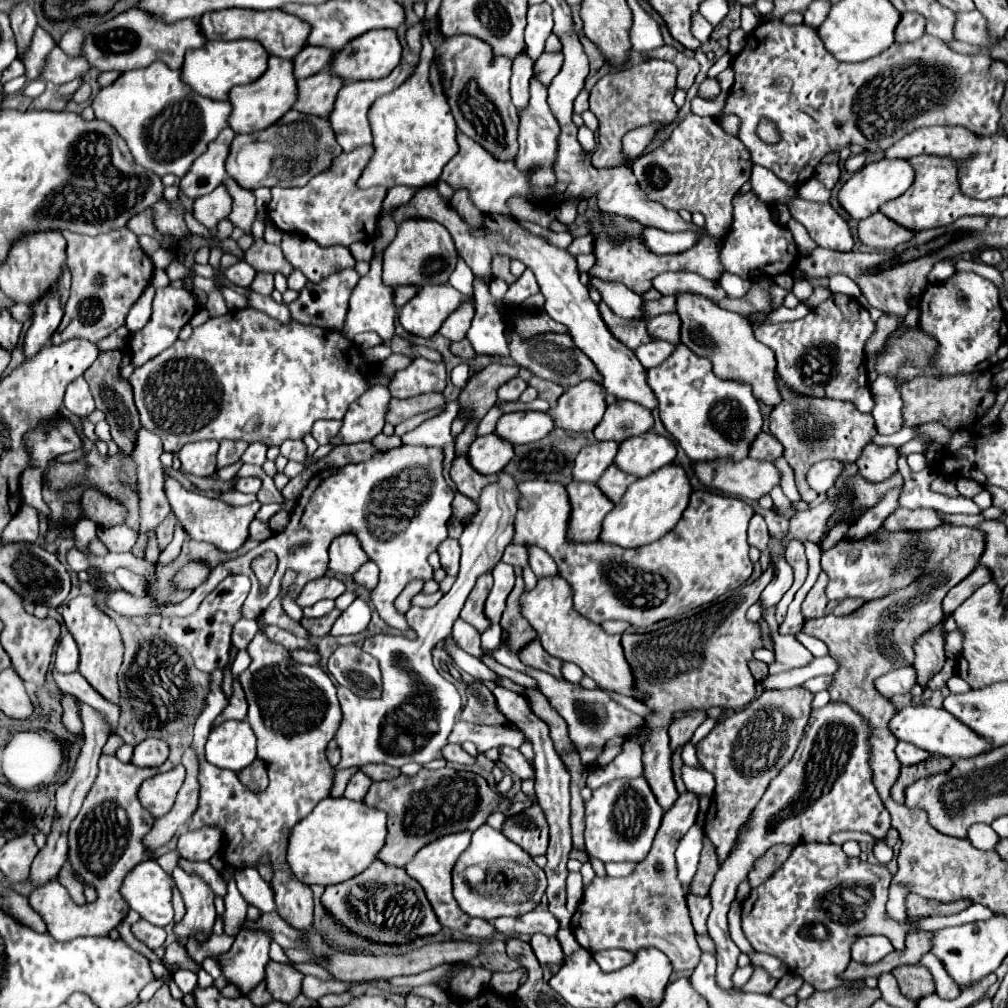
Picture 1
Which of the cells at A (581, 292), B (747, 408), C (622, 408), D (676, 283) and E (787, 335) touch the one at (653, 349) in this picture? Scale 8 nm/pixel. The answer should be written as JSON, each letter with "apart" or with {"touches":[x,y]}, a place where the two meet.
{"A":{"touches":[639,361]},"B":{"touches":[665,359]},"C":"apart","D":"apart","E":"apart"}

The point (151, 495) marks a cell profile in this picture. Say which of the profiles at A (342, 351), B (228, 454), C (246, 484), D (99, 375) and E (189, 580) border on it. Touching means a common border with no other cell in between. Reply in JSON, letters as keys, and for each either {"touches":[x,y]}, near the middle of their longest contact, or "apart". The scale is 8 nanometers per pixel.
{"A":{"touches":[156,435]},"B":"apart","C":"apart","D":{"touches":[136,441]},"E":"apart"}

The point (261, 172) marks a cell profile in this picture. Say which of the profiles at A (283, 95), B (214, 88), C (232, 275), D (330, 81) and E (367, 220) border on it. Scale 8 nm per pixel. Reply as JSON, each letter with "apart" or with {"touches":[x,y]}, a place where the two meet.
{"A":{"touches":[266,128]},"B":"apart","C":"apart","D":{"touches":[309,113]},"E":{"touches":[309,179]}}

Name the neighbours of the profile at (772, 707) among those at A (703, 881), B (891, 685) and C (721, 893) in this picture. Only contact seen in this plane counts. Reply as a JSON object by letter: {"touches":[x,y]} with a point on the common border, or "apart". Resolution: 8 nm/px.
{"A":{"touches":[714,847]},"B":"apart","C":{"touches":[766,788]}}

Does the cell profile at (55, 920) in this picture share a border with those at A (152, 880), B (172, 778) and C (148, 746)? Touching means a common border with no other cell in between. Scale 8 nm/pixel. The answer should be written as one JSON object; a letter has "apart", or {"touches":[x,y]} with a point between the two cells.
{"A":{"touches":[123,881]},"B":{"touches":[155,774]},"C":{"touches":[148,767]}}

